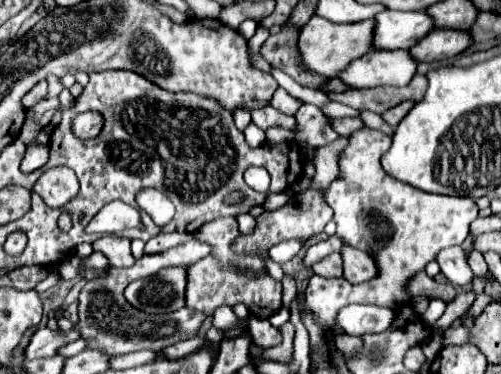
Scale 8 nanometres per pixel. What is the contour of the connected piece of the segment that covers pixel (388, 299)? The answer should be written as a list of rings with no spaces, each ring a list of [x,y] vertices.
[[[362,128],[348,136],[348,144],[340,154],[338,160],[338,178],[330,184],[330,190],[326,192],[326,202],[334,208],[334,220],[336,220],[336,236],[340,236],[344,242],[348,242],[354,248],[360,248],[364,252],[370,252],[378,264],[378,276],[374,280],[362,282],[362,284],[350,284],[346,278],[324,278],[314,274],[306,288],[306,304],[312,310],[314,322],[326,332],[326,348],[330,348],[330,342],[334,342],[336,336],[344,334],[344,330],[336,324],[338,310],[348,306],[350,302],[362,302],[362,304],[374,304],[374,306],[406,306],[410,304],[408,294],[408,282],[414,274],[422,272],[424,266],[434,260],[436,252],[448,246],[460,246],[464,238],[468,236],[470,222],[478,216],[478,206],[468,196],[440,196],[440,194],[426,194],[422,190],[416,190],[392,176],[388,176],[380,166],[380,156],[390,148],[392,138],[388,134],[382,134],[378,130]]]

